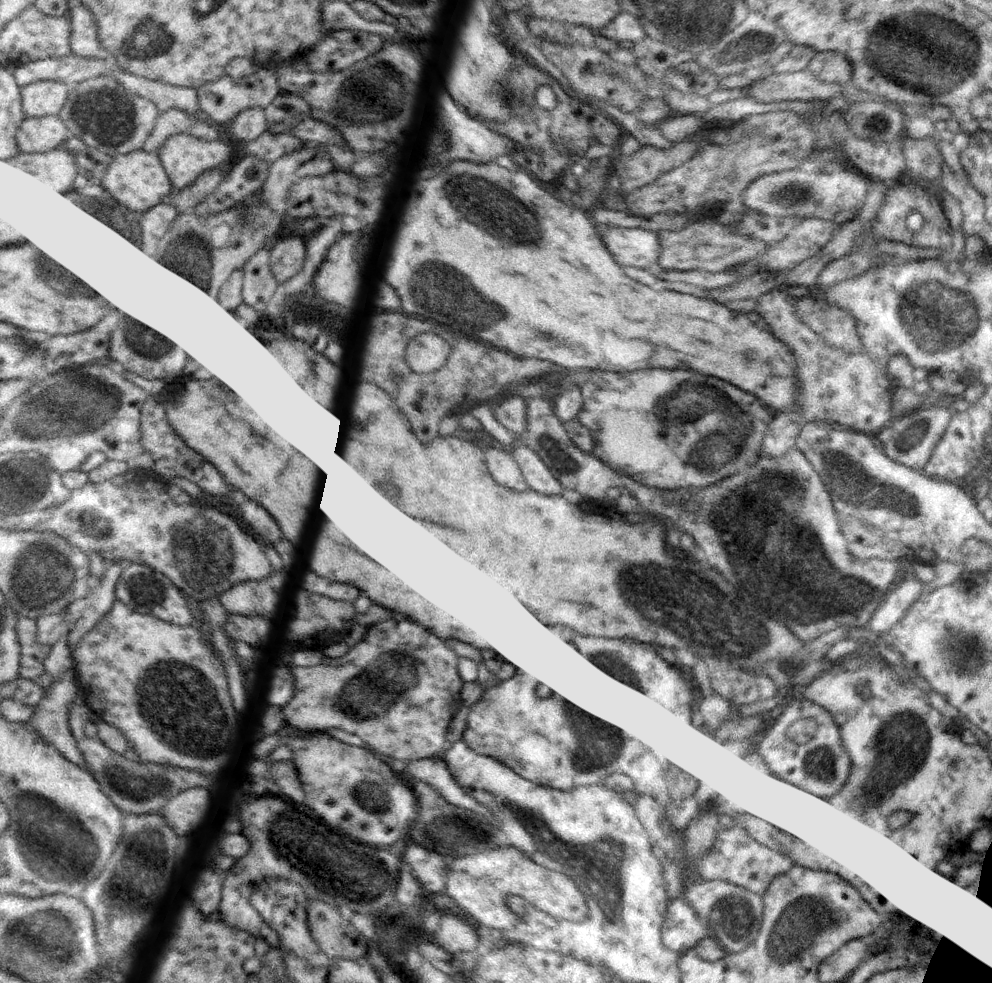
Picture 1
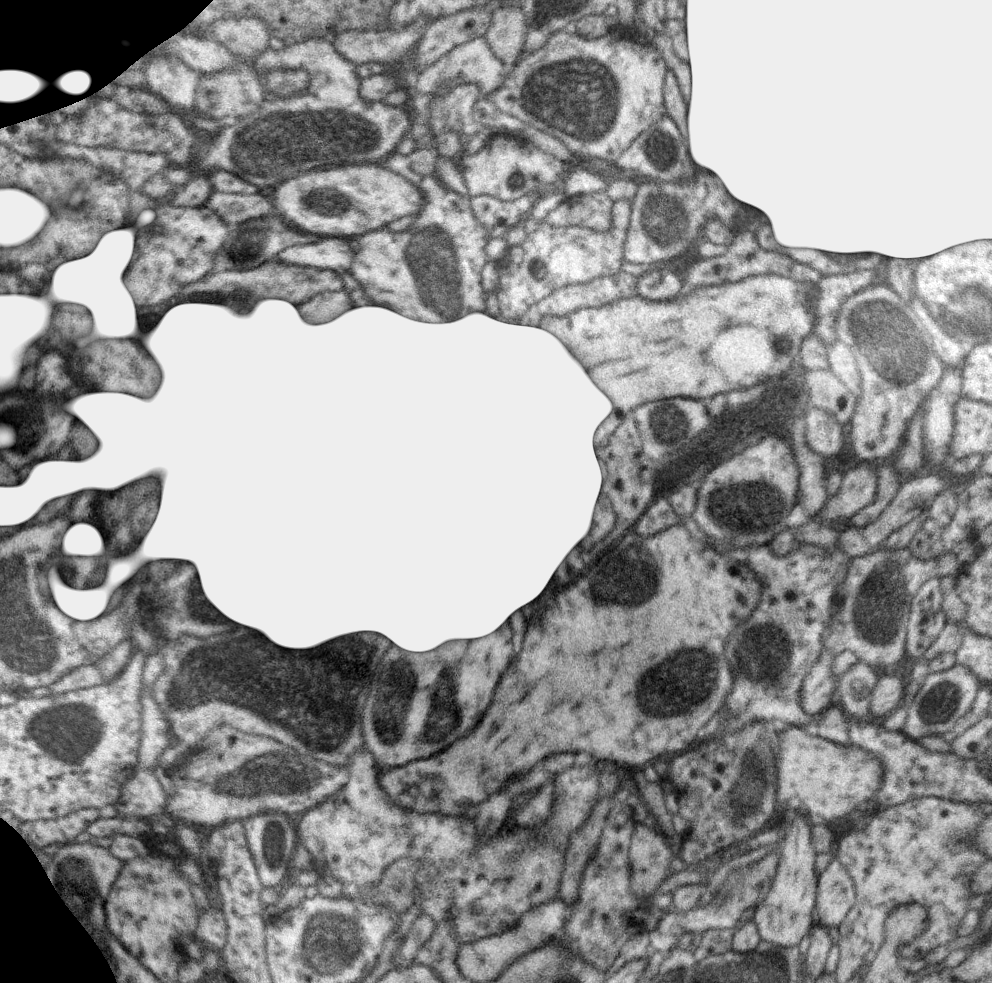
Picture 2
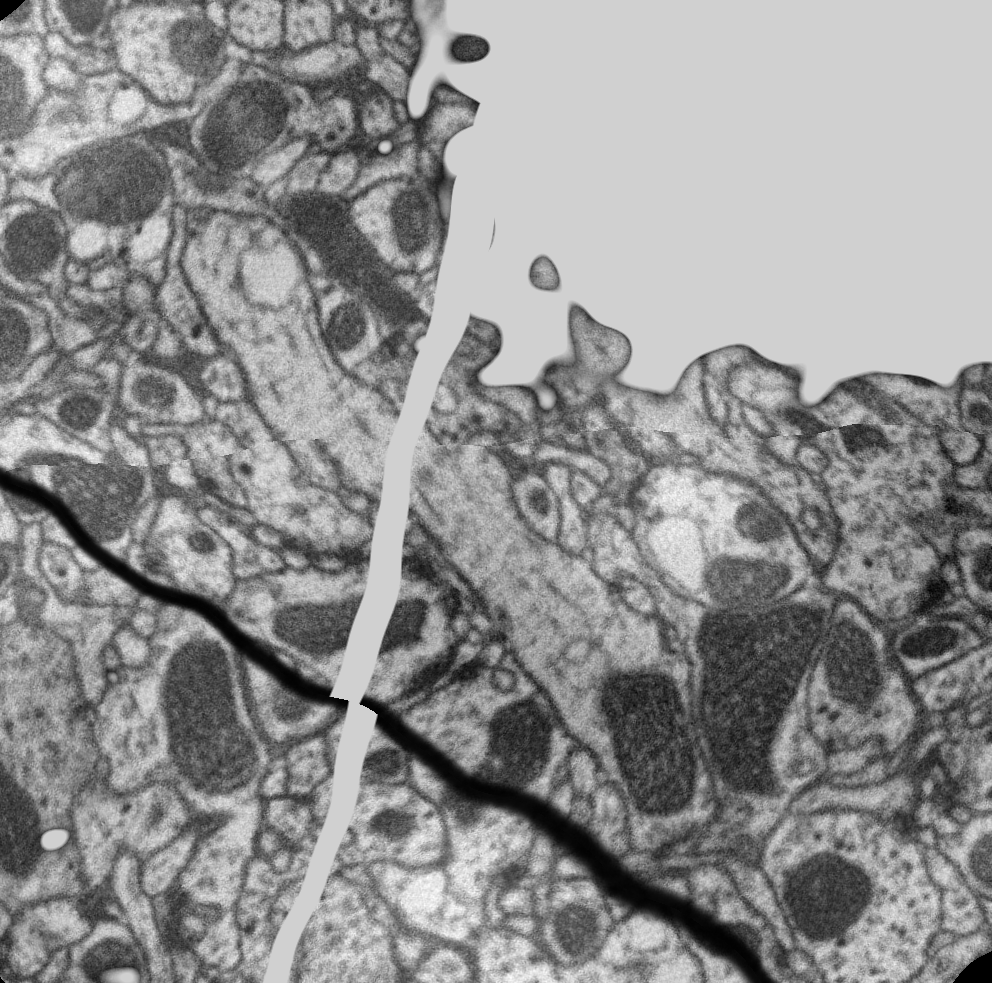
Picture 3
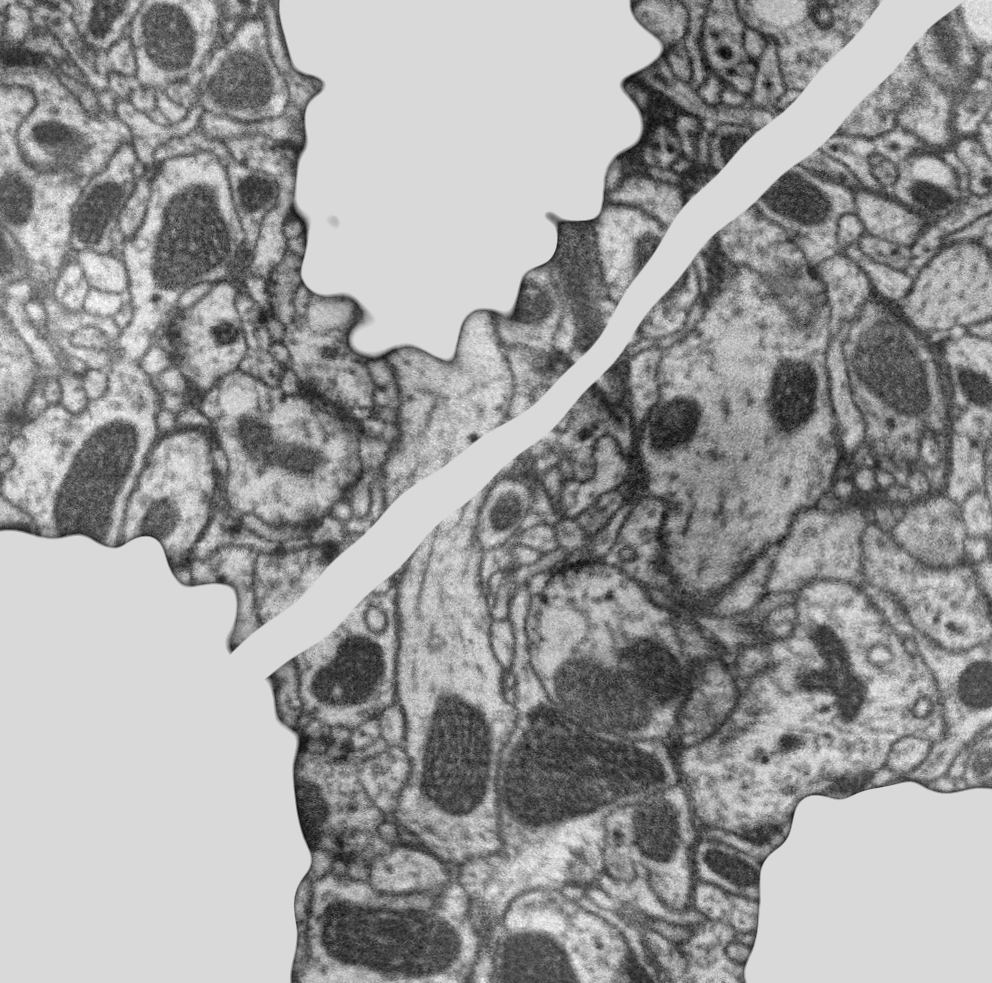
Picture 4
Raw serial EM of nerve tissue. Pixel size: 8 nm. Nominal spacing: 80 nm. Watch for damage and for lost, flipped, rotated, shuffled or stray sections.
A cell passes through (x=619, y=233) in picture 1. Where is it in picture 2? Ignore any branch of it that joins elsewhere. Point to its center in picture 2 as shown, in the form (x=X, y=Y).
(x=353, y=835)

